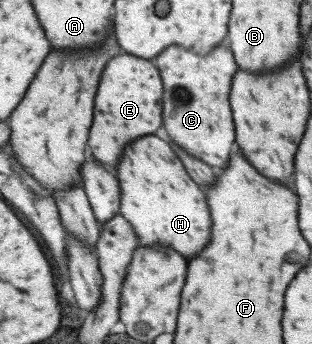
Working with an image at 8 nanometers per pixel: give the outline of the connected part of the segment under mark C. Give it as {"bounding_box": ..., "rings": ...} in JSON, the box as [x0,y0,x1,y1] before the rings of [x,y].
{"bounding_box":[154,41,236,169],"rings":[[[225,41],[204,55],[170,45],[160,51],[154,61],[162,81],[162,127],[170,141],[202,163],[224,169],[234,143],[228,95],[230,81],[236,73],[236,63]]]}

